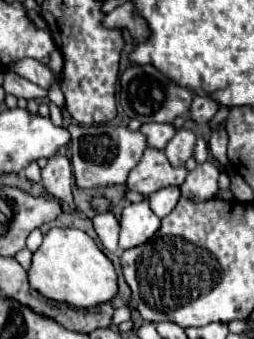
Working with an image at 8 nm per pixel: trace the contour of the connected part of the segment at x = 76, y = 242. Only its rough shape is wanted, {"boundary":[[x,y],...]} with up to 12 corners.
{"boundary":[[51,228],[29,284],[95,308],[117,294],[111,260],[77,228]]}

